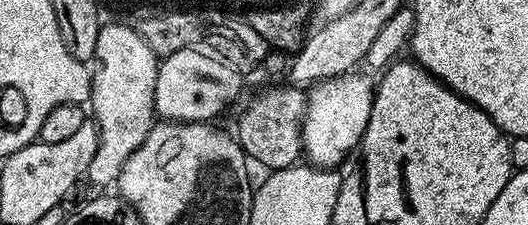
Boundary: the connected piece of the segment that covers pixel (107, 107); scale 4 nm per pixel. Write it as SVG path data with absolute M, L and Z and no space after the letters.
M107 24L97 34L97 50L91 72L89 112L99 125L99 145L93 162L89 162L86 179L95 184L114 185L125 162L145 142L151 125L156 123L155 91L160 57L145 42L138 27L127 24Z

